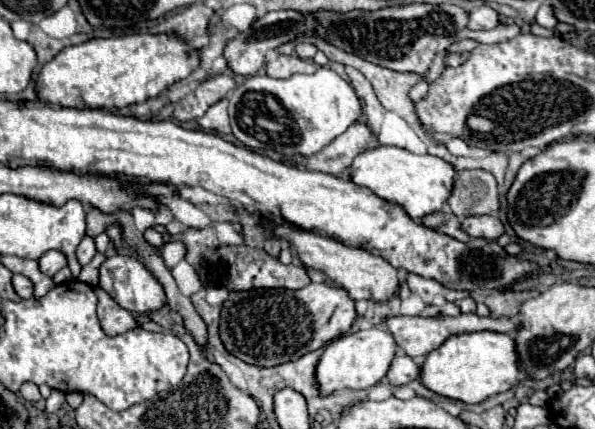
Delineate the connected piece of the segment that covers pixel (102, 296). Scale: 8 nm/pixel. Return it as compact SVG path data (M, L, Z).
M96 286L96 294L98 294L98 318L100 324L104 328L106 334L116 336L116 334L124 334L132 328L136 328L136 322L132 318L132 314L124 308L120 308L102 288Z

